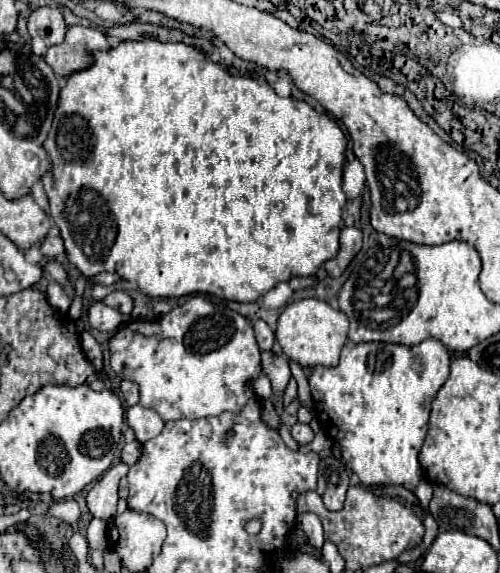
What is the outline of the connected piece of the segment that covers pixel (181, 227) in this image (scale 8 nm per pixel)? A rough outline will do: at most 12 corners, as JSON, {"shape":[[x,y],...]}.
{"shape":[[182,42],[66,78],[68,260],[256,302],[338,254],[346,138]]}

